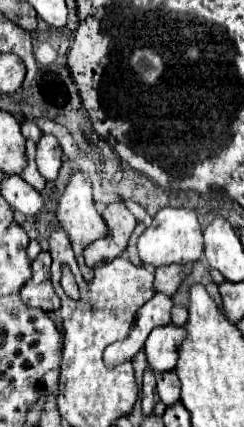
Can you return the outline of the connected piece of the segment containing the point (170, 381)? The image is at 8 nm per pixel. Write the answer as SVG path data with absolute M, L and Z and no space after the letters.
M174 370L156 374L156 388L160 394L160 400L168 406L180 400L180 388L178 388L178 376L174 376Z

